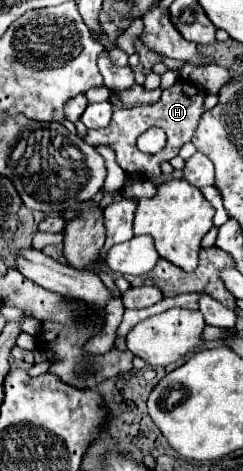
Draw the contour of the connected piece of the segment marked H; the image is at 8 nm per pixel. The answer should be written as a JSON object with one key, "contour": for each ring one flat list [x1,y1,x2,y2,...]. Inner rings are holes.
{"contour":[[178,80,172,88,162,90,162,96,156,104,140,104,140,106,132,106,132,108,124,108,124,104,120,102,120,96,116,92,110,94,110,102,114,106,114,114,112,114,112,122,104,128,104,130,88,130,88,134,84,136,84,142,88,142,90,146,96,144,108,144,116,150,116,158,118,164,126,170,126,174,138,172,138,170,146,170,146,174,150,178,160,174,160,162,162,160,172,160,174,156,178,156,178,150,184,142,190,142,194,128,198,124,198,118,202,116,202,102,204,102,204,92,198,90,192,82,186,80],[148,128,162,128,168,136,164,150,160,150,158,154,146,154,140,152,136,146,136,138,146,132]]}

